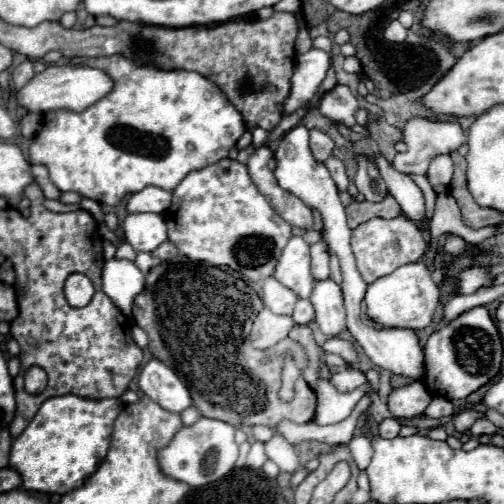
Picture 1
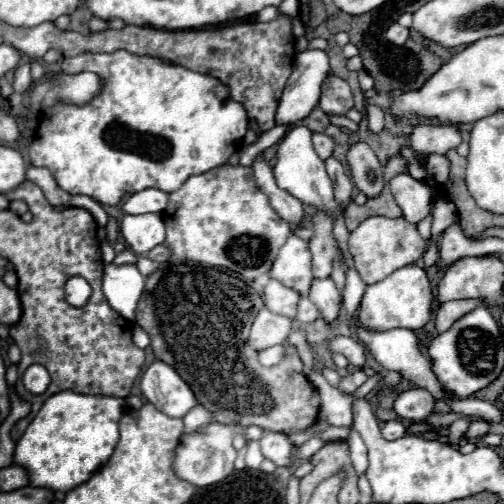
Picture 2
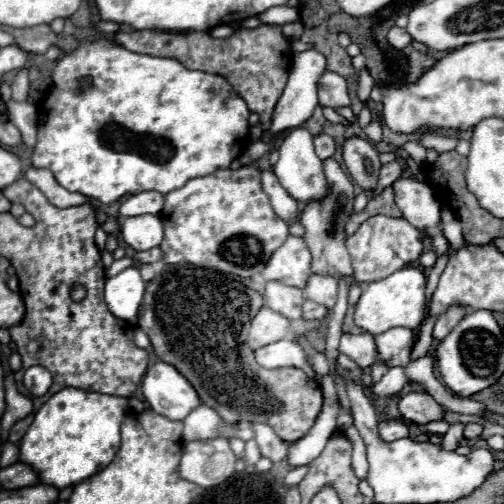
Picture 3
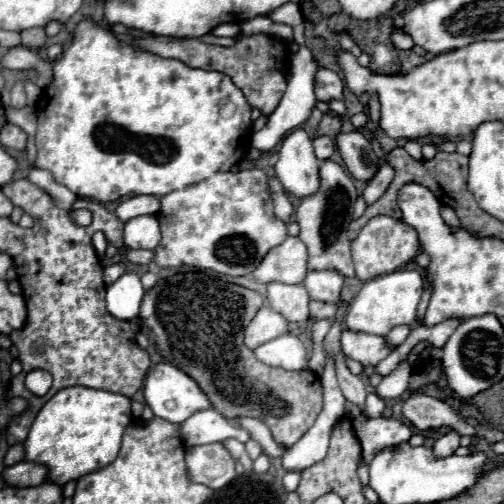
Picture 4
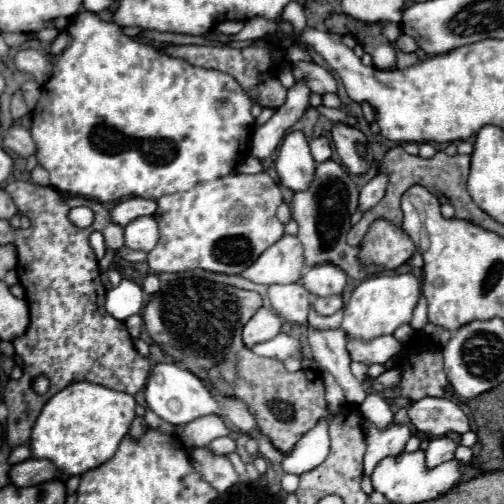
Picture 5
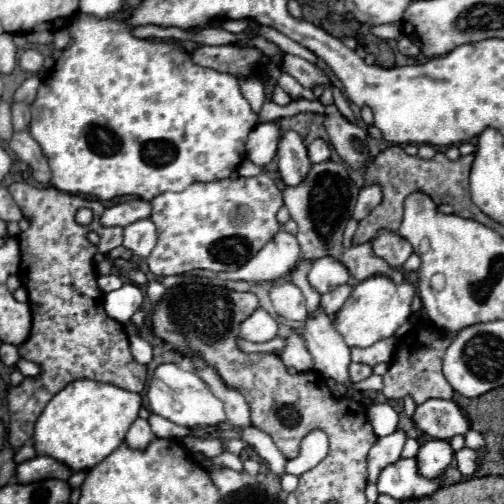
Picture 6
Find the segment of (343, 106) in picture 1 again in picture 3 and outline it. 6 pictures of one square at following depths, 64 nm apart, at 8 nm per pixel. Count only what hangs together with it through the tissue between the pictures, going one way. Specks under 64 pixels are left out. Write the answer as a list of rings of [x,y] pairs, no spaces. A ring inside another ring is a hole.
[[[324,72],[318,86],[318,96],[320,96],[320,106],[328,106],[328,108],[350,106],[346,80],[334,72]]]

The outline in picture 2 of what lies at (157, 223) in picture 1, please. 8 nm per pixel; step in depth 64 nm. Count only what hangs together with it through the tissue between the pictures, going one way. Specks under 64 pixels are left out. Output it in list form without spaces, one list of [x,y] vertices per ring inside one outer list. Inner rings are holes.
[[[160,214],[124,216],[120,222],[120,232],[136,254],[146,254],[164,242],[164,222]]]

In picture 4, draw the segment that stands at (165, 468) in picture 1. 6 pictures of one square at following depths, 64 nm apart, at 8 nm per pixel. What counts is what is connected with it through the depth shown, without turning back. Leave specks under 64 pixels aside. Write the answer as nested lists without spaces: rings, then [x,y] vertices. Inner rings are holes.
[[[222,442],[192,446],[186,450],[186,472],[192,482],[204,484],[212,490],[224,488],[224,484],[236,478],[236,460],[224,448]]]

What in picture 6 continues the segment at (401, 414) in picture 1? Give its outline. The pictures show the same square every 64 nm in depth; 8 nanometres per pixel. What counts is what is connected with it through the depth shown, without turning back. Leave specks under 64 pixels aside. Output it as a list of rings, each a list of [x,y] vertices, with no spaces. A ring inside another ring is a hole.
[[[430,398],[416,406],[412,420],[424,434],[444,440],[450,440],[456,434],[466,434],[470,428],[470,422],[460,412],[460,406],[452,400]]]

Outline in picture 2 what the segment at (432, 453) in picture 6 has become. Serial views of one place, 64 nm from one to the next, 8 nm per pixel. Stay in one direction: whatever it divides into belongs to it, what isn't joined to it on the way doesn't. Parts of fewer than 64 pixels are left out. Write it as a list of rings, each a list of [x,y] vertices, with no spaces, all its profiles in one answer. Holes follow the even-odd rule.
[[[458,418],[458,420],[450,426],[448,438],[450,438],[452,442],[460,442],[460,438],[462,438],[464,432],[468,430],[468,426],[470,426],[470,420],[468,420],[468,418]]]

